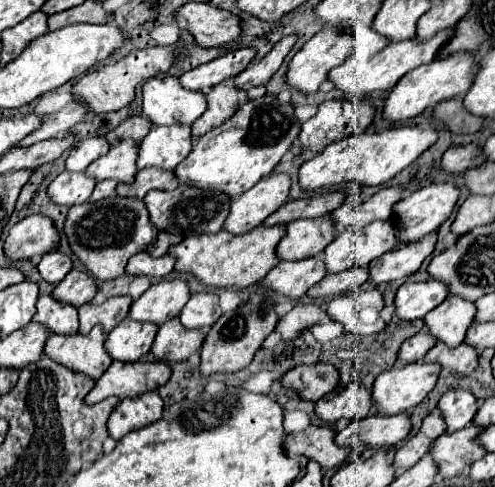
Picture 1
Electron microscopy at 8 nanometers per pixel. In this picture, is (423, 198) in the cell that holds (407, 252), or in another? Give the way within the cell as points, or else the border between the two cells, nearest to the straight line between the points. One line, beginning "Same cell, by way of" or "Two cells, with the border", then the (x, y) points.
Two cells, with the border (400, 243), (411, 243), (414, 241), (418, 241), (418, 239), (422, 239), (424, 235), (429, 235), (432, 231), (439, 229)

